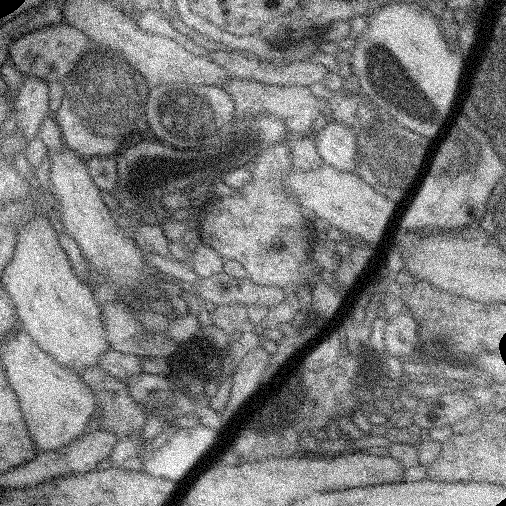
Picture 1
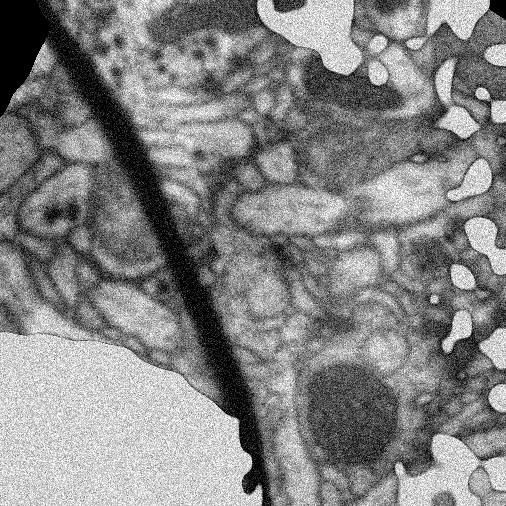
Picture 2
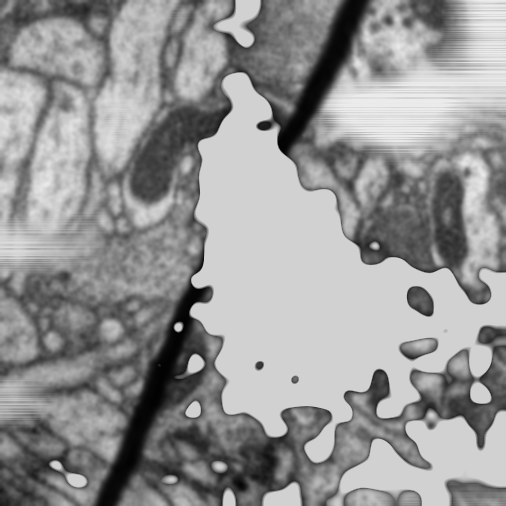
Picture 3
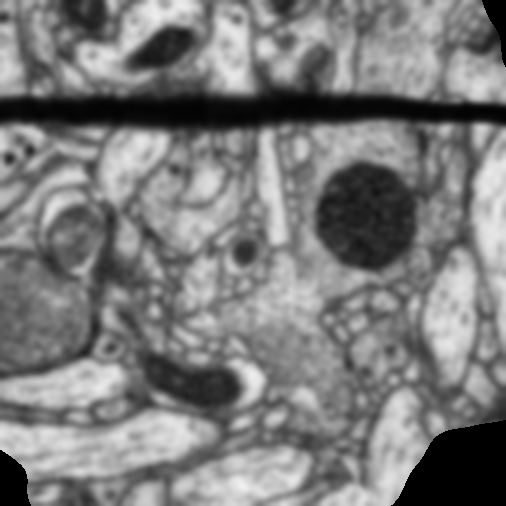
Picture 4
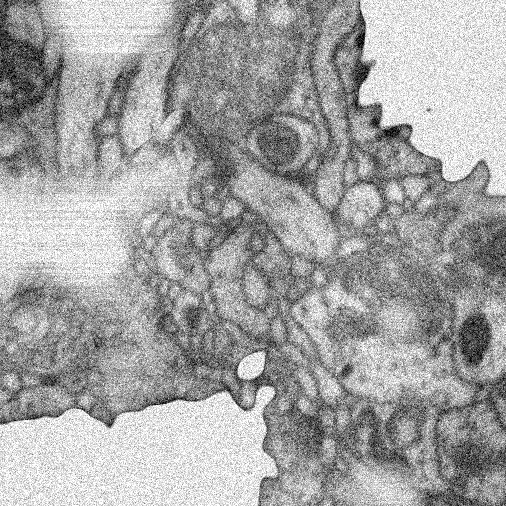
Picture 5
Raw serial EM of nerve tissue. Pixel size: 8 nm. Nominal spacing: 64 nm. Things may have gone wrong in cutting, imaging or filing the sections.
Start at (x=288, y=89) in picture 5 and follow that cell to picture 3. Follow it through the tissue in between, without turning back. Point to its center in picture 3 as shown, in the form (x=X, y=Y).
(x=324, y=15)

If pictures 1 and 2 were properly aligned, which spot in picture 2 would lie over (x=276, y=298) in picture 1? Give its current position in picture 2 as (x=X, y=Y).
(x=281, y=322)

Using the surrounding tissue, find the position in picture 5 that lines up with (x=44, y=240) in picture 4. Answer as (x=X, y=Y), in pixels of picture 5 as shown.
(x=285, y=118)

